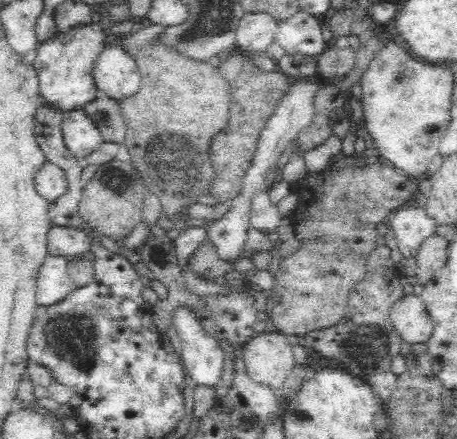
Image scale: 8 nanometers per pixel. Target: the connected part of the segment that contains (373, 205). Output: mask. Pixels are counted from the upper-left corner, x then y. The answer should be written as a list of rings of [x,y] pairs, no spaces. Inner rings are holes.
[[[373,163],[373,165],[365,165],[364,167],[353,167],[347,168],[344,172],[334,172],[331,170],[325,170],[321,173],[317,173],[316,176],[308,175],[303,179],[300,179],[298,183],[292,186],[295,194],[299,197],[299,205],[297,204],[297,209],[295,208],[295,213],[291,213],[291,217],[295,219],[296,222],[292,223],[294,227],[295,237],[300,241],[300,247],[297,251],[283,257],[280,261],[280,266],[275,274],[274,285],[271,289],[273,294],[277,294],[279,301],[271,303],[272,309],[270,310],[270,318],[272,319],[272,324],[276,331],[281,332],[285,335],[301,335],[315,331],[316,329],[323,329],[331,325],[339,323],[343,317],[348,314],[348,297],[352,289],[364,278],[367,273],[367,258],[372,250],[376,247],[375,236],[376,226],[379,223],[387,222],[390,215],[393,213],[397,207],[406,205],[408,202],[412,202],[415,193],[417,193],[418,185],[416,185],[416,179],[409,177],[403,171],[391,166],[390,163]]]

